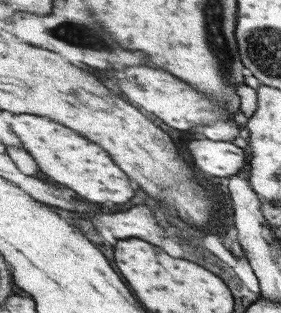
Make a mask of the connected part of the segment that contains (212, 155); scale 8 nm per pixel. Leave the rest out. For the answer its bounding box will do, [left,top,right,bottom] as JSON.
[190,141,248,178]

